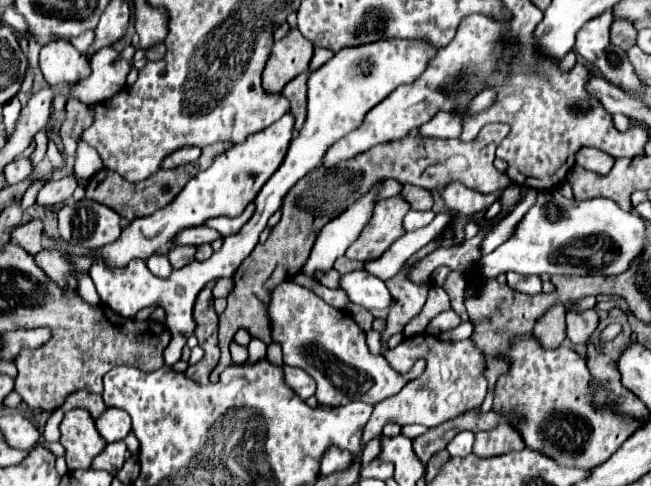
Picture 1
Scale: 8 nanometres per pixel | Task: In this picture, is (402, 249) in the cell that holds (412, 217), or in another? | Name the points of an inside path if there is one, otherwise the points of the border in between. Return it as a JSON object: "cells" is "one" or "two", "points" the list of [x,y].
{"cells":"two","points":[[406,232],[412,232],[424,228],[425,226],[428,226],[436,218],[436,215]]}

